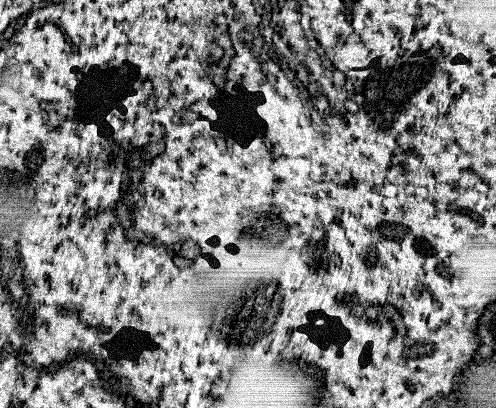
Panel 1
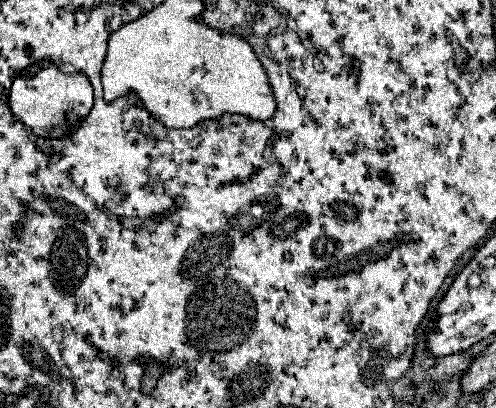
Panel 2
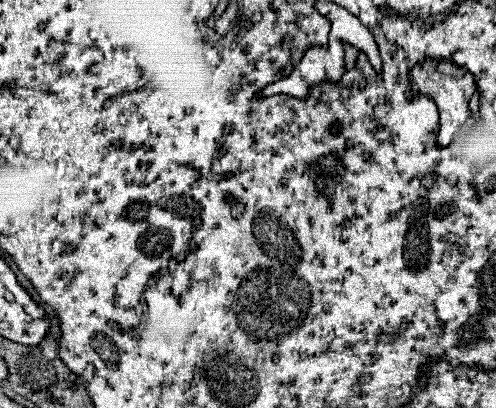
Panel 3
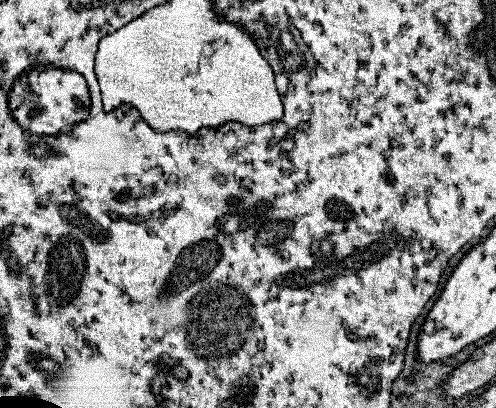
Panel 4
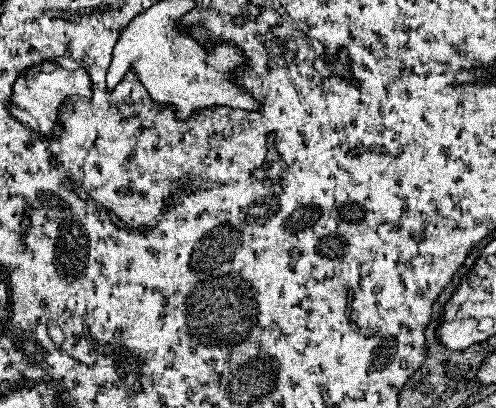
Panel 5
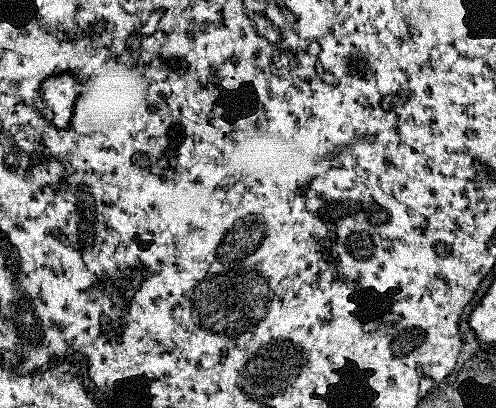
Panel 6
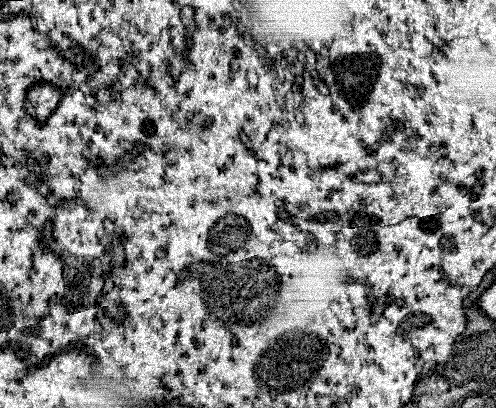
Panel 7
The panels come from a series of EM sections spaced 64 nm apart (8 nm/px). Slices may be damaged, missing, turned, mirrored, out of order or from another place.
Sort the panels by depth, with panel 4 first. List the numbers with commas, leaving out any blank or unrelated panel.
4, 2, 5, 3, 6, 7, 1

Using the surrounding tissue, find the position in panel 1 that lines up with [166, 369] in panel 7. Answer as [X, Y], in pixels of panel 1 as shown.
[168, 390]

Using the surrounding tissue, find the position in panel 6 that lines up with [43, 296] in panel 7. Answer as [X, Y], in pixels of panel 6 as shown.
[65, 286]

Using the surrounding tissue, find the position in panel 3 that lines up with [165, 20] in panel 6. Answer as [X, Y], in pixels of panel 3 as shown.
[328, 22]

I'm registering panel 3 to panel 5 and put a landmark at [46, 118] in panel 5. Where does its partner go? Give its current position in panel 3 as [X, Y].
[447, 127]

